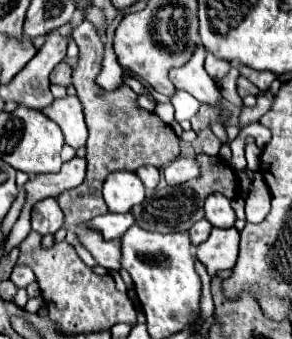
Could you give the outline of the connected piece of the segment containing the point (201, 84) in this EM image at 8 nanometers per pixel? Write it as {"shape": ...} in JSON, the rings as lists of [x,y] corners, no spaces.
{"shape":[[[197,45],[191,59],[177,69],[169,71],[169,79],[177,89],[183,89],[197,97],[205,105],[219,105],[221,93],[217,89],[217,83],[209,77],[209,73],[203,67],[205,63],[205,47]]]}

